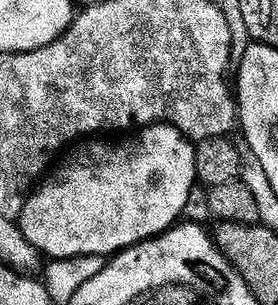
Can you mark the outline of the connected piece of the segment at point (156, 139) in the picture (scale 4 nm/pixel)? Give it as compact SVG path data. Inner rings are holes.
M149 124L127 138L92 138L77 143L68 154L72 164L57 167L47 177L48 184L41 183L29 195L18 221L25 238L52 260L88 255L108 258L133 244L161 236L183 217L180 215L192 196L192 187L198 184L196 144L172 124ZM36 208L41 217L35 216Z

